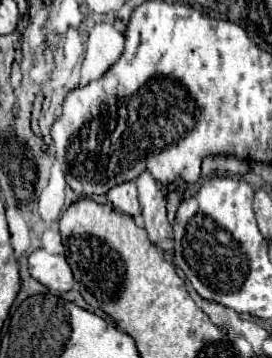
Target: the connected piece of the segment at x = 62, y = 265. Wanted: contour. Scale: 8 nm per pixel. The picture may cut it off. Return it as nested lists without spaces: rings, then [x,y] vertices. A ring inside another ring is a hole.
[[[37,249],[29,255],[29,273],[51,291],[69,291],[73,287],[73,273],[63,255],[51,255]]]

